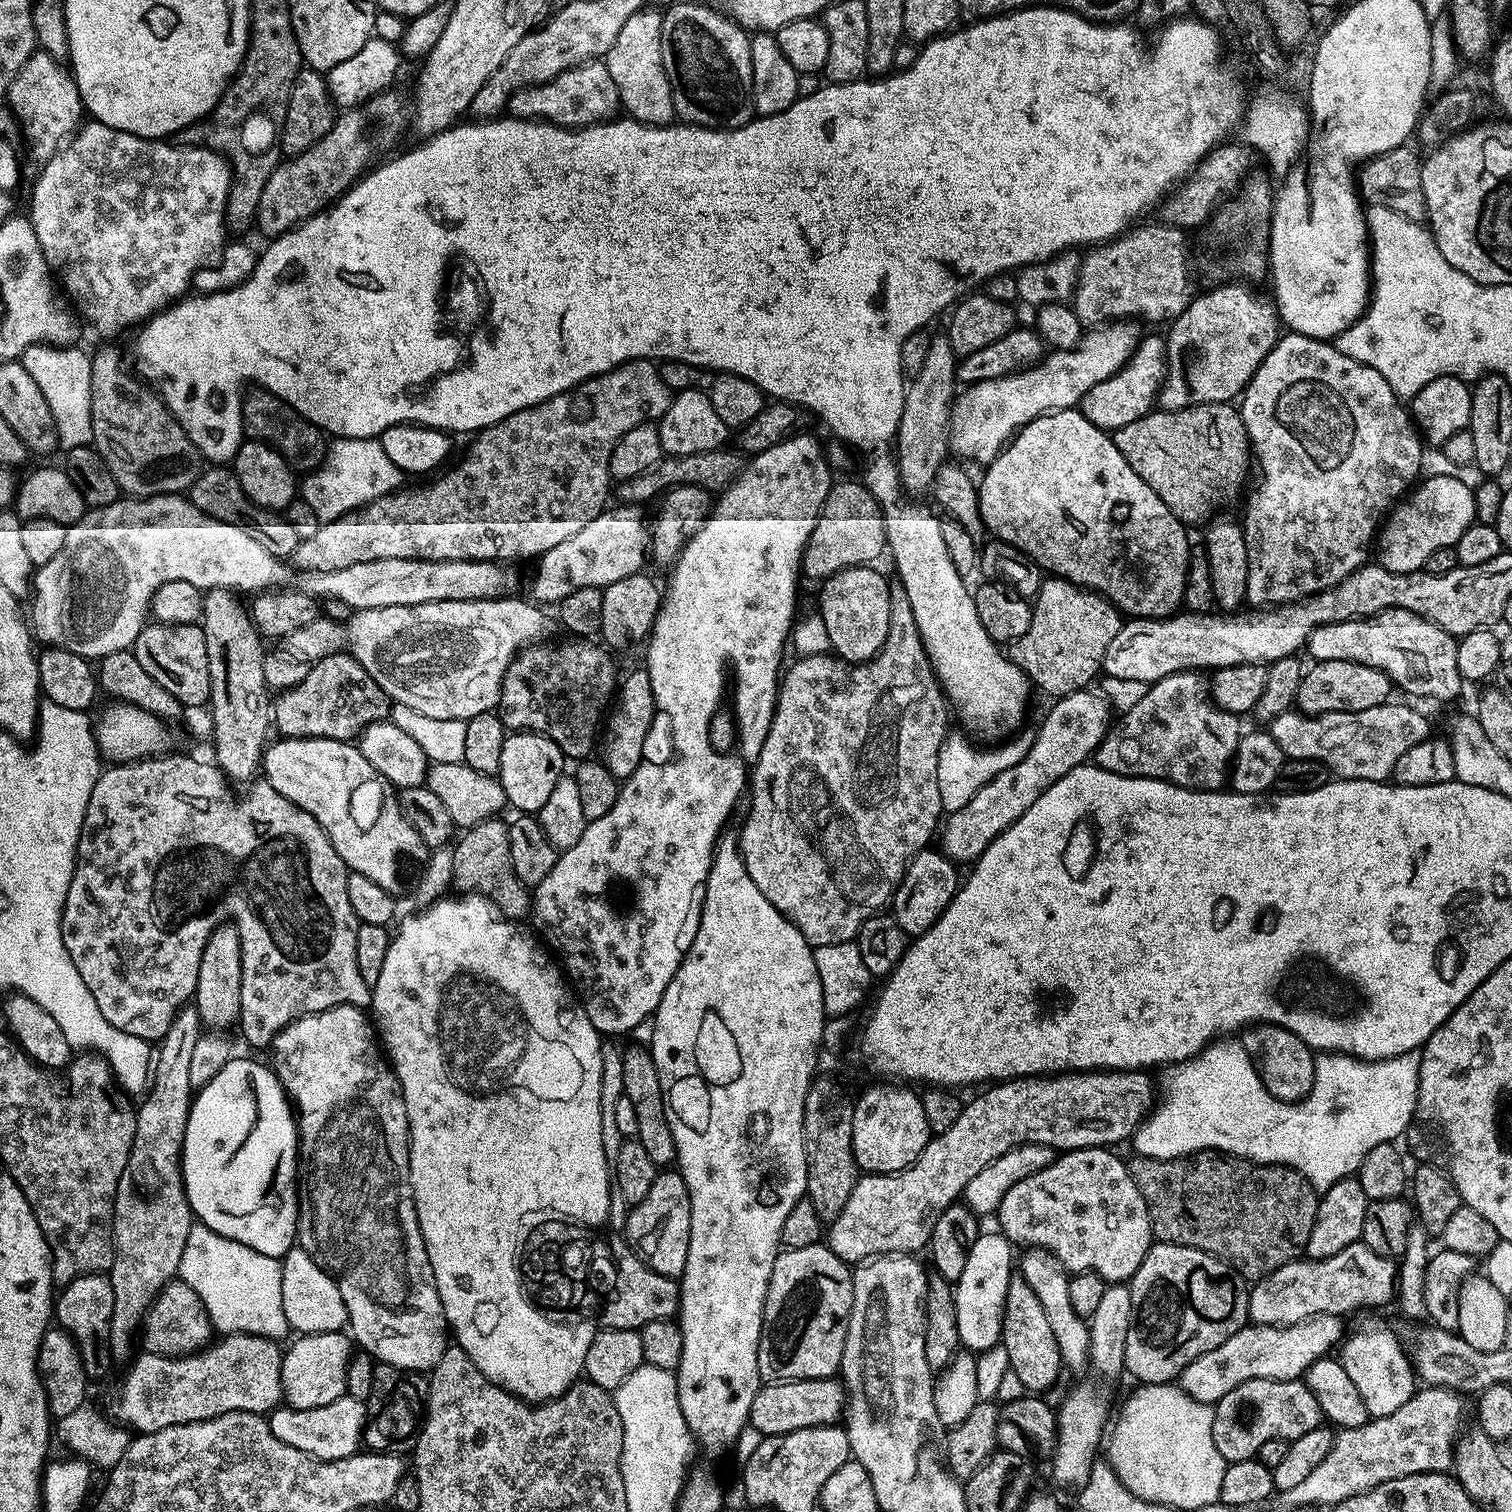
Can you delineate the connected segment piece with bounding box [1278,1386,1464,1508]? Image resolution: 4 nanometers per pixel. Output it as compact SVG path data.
M1421 1387L1406 1406L1394 1414L1369 1419L1357 1428L1341 1428L1335 1433L1330 1454L1299 1486L1279 1493L1288 1508L1308 1508L1311 1504L1331 1506L1346 1498L1368 1492L1382 1482L1423 1472L1448 1472L1453 1467L1453 1447L1464 1416L1461 1393L1450 1388Z

